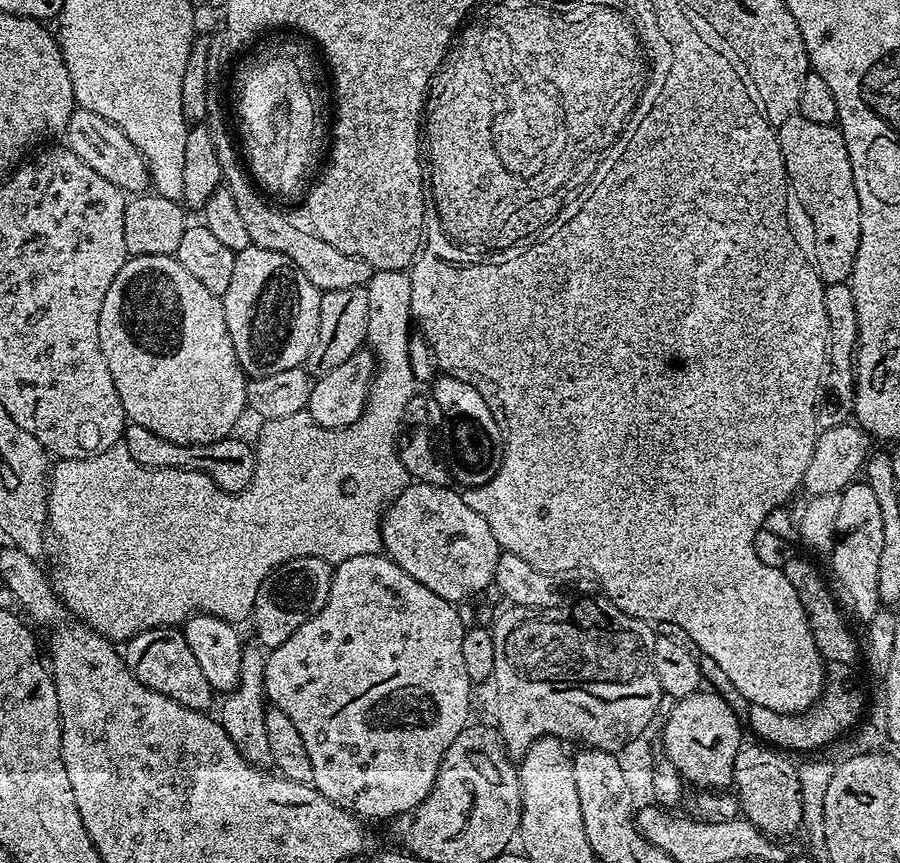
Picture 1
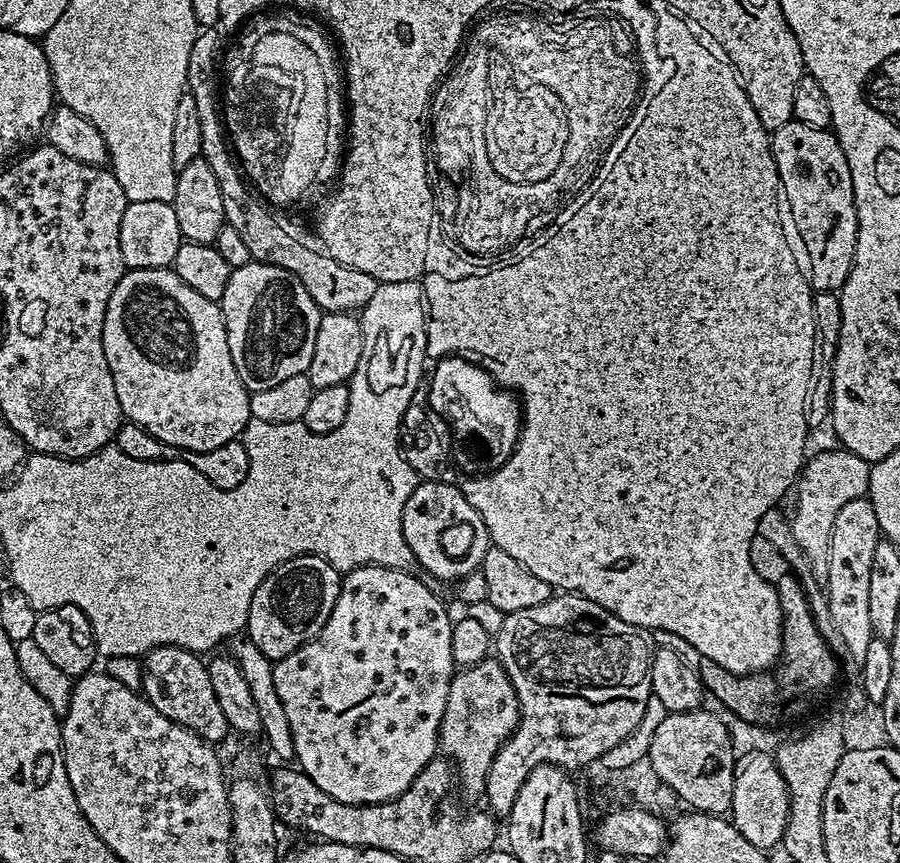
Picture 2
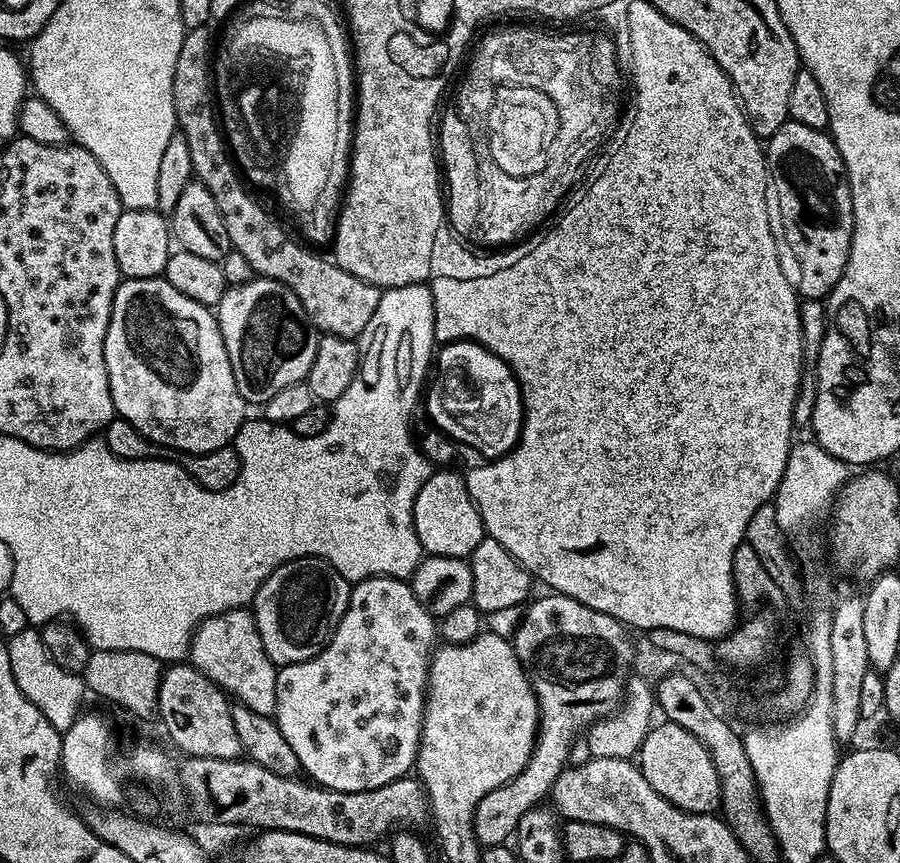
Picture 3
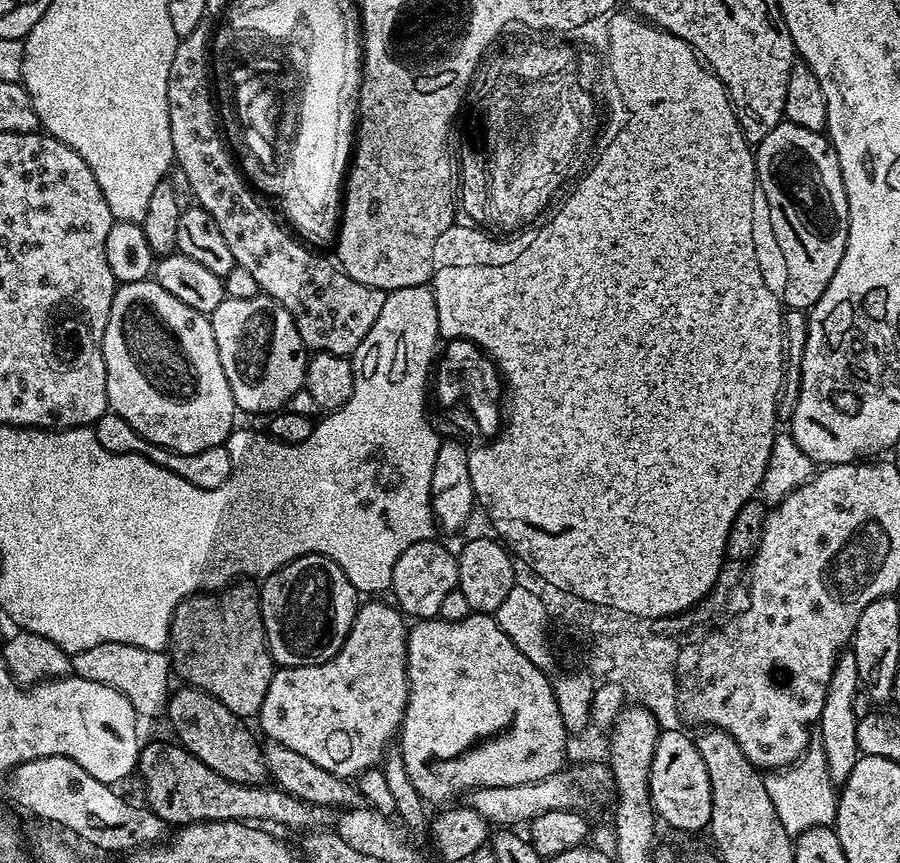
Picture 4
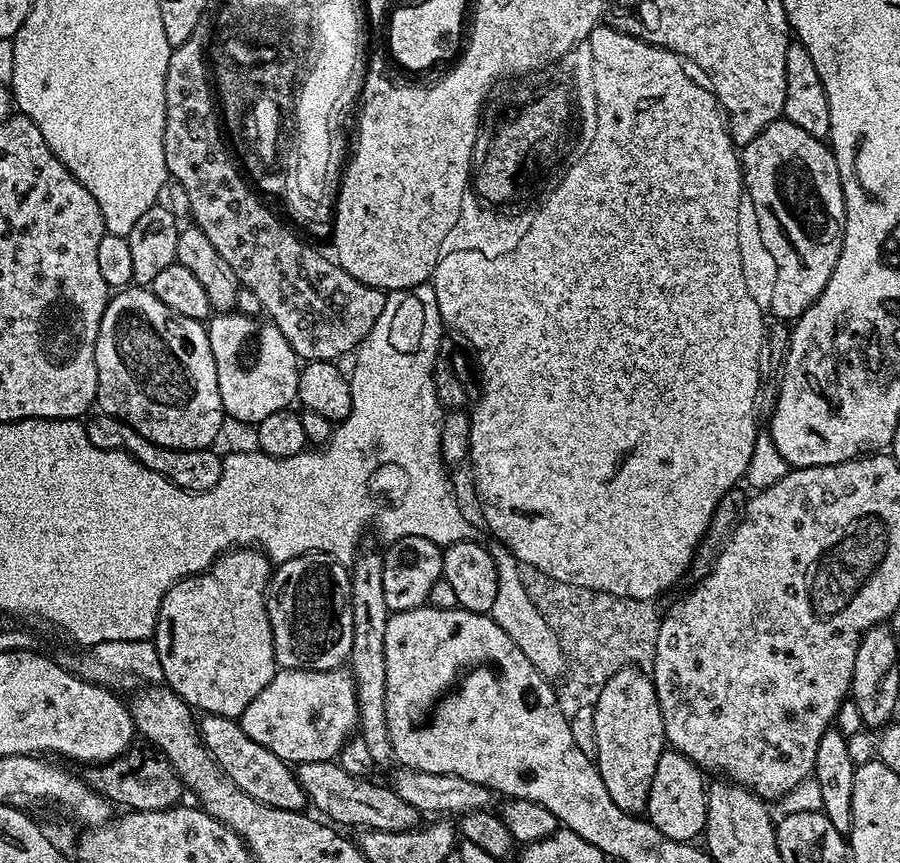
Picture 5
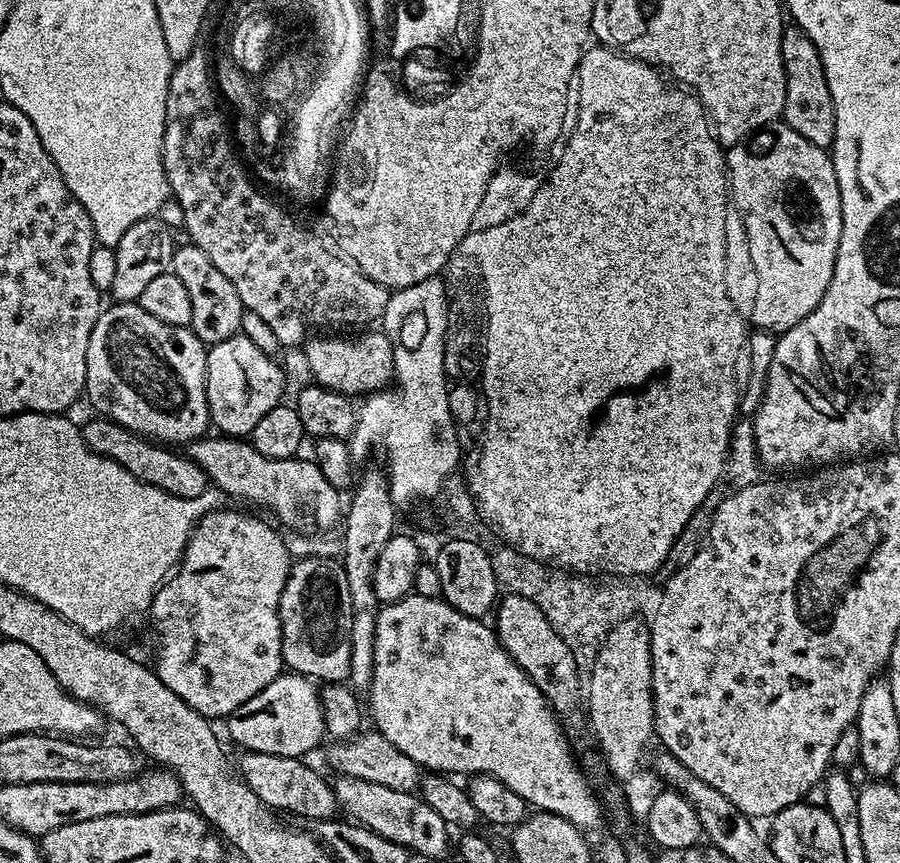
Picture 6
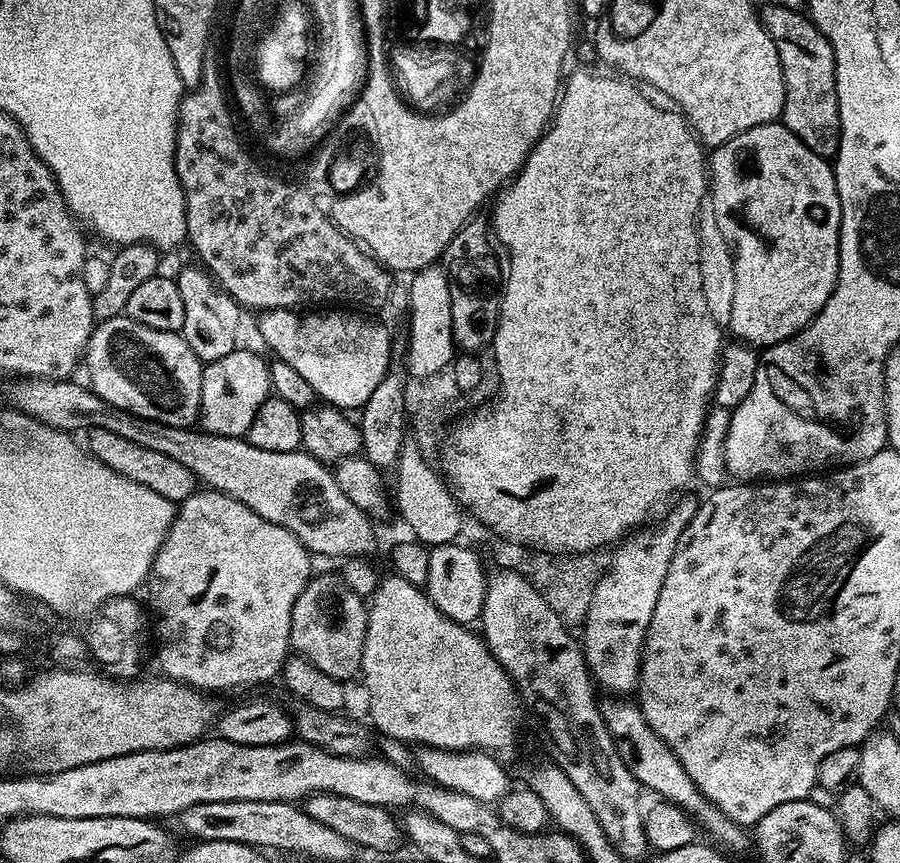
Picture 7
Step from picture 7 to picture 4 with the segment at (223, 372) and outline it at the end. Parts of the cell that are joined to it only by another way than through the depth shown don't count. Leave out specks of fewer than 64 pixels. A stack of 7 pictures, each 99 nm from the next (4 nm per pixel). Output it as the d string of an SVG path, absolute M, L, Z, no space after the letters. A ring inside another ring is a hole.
M263 294L254 298L226 298L218 306L218 310L210 313L210 319L214 342L218 342L218 358L222 358L226 382L230 382L234 402L241 413L275 414L287 405L292 395L303 389L310 349L302 342L302 334L298 334L298 326L286 306Z

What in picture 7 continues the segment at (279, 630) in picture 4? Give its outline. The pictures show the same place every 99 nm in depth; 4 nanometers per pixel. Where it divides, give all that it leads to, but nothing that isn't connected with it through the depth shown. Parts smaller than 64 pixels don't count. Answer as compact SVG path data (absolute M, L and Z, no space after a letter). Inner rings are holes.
M316 574L302 594L298 594L298 602L294 602L290 618L291 647L295 655L305 656L322 674L348 682L352 675L360 672L367 629L368 609L362 597L345 586L339 575Z

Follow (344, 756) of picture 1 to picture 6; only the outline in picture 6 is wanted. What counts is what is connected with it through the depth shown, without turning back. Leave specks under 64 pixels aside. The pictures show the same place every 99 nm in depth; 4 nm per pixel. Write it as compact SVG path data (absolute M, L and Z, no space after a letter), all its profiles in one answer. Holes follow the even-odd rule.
M291 670L285 671L270 686L266 686L250 702L242 702L238 710L227 717L228 732L237 744L237 749L258 754L274 754L282 758L304 758L307 752L312 752L320 744L320 739L325 739L324 711L320 705L320 693L317 685L307 676L299 675Z

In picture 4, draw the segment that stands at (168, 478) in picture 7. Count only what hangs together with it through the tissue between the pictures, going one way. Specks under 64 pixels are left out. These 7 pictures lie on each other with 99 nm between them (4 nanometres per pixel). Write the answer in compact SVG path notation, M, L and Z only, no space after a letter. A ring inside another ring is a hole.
M111 410L102 413L97 418L94 431L102 450L110 450L114 454L138 454L142 458L178 474L178 478L186 478L186 482L190 482L202 490L214 490L218 486L222 486L222 482L226 482L226 478L230 478L232 463L228 449L224 444L214 446L210 450L202 450L198 454L175 452L169 448L151 444L149 440L137 434L134 426L130 426L130 422L126 422L118 413Z

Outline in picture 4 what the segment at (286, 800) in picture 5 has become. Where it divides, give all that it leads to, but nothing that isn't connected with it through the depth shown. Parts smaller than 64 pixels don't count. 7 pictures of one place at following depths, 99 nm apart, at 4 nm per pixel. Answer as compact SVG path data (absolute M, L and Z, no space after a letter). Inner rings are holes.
M180 686L169 695L167 716L180 747L194 754L198 762L206 762L214 774L222 774L222 778L239 784L264 784L268 780L261 741L256 741L251 730L244 725L247 723L226 710L218 698L206 694L201 688Z

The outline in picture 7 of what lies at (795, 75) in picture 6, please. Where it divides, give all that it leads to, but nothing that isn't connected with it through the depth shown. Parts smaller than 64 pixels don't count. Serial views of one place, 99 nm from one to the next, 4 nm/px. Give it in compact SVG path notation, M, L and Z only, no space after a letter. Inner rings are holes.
M765 3L759 9L760 21L776 44L782 62L784 79L784 115L782 123L791 130L814 154L835 157L840 149L840 115L836 93L836 67L834 50L803 11L786 10L786 6Z

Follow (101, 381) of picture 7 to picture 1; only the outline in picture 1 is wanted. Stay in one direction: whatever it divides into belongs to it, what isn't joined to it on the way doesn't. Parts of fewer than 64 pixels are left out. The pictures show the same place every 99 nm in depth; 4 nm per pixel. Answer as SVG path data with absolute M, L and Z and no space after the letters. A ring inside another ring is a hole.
M133 256L118 270L118 278L110 282L110 290L106 290L106 302L102 302L102 314L98 318L98 338L102 346L102 354L106 358L106 366L110 366L110 378L114 378L114 390L118 390L118 398L124 407L125 417L138 426L146 426L158 438L166 438L175 444L191 446L193 444L213 444L219 440L229 439L248 407L248 380L242 366L234 354L234 342L230 338L230 330L226 326L226 314L221 297L210 294L206 286L195 280L183 266L171 256Z

